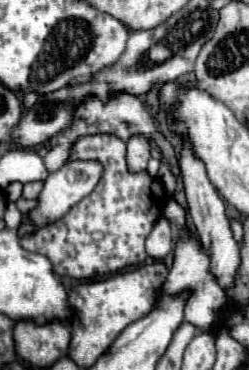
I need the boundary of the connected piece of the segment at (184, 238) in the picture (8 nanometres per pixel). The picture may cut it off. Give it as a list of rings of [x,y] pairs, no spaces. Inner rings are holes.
[[[170,199],[164,209],[164,217],[176,225],[178,243],[174,249],[174,263],[166,277],[162,293],[180,295],[182,291],[190,291],[190,295],[186,299],[186,307],[184,307],[184,321],[196,325],[200,331],[212,331],[212,327],[216,327],[216,323],[218,323],[218,311],[226,303],[226,291],[218,285],[216,277],[210,273],[210,257],[208,257],[206,249],[202,247],[200,237],[188,227],[186,209],[176,199]]]

